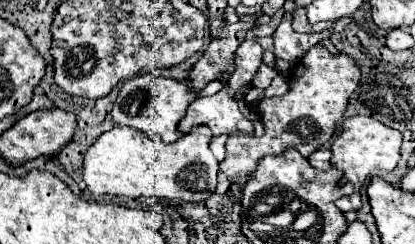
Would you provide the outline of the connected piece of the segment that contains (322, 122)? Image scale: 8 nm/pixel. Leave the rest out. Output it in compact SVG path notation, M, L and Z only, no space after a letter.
M314 45L292 69L290 91L282 97L262 99L258 103L258 113L264 123L262 137L230 137L226 141L226 159L220 163L220 171L230 179L230 183L246 183L246 179L256 171L258 161L266 155L278 155L284 149L298 149L308 157L318 147L324 147L334 131L336 123L342 119L348 99L360 83L360 65L346 53L332 55L328 49Z

